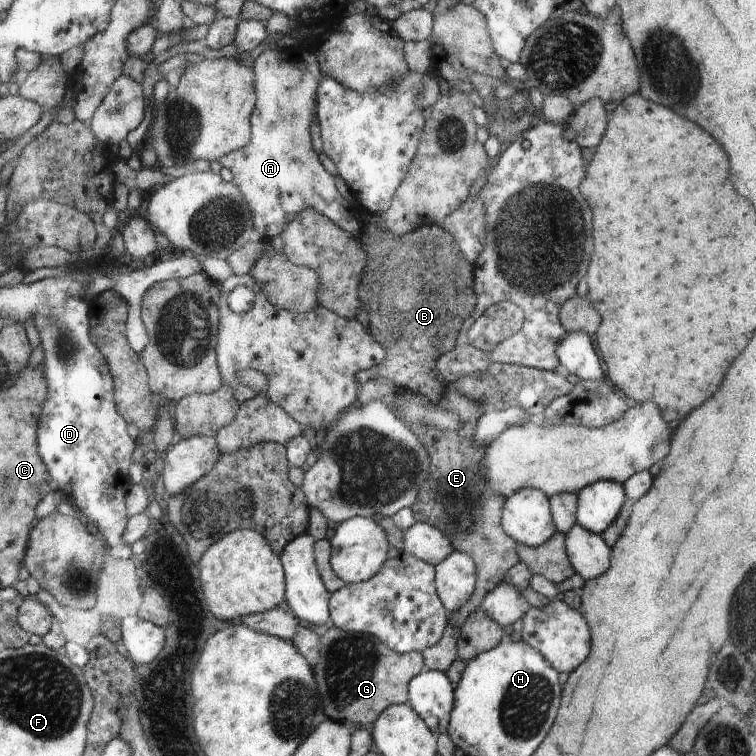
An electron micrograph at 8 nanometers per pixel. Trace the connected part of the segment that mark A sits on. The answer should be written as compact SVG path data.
M269 49L263 51L250 65L255 72L255 95L257 96L256 110L252 115L252 140L246 147L217 161L232 173L233 182L237 184L245 202L251 208L253 226L264 239L270 241L285 230L290 223L287 218L294 219L307 211L314 210L341 230L357 237L358 220L346 218L348 202L340 196L334 178L324 170L324 166L318 160L318 154L310 144L312 114L317 110L317 88L323 78L314 52L300 50L300 54L294 54L288 49L286 51Z

